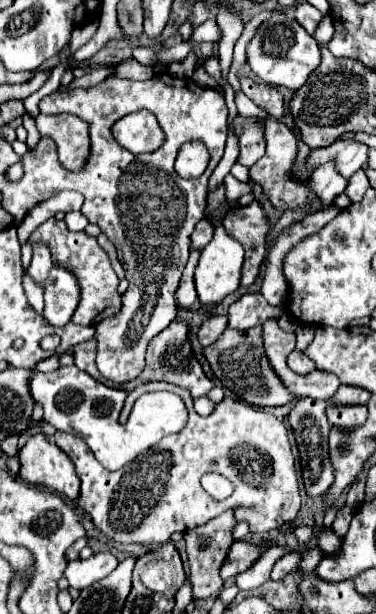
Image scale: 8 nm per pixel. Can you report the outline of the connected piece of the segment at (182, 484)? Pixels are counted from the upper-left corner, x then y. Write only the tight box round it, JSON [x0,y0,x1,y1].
[53,383,301,545]

